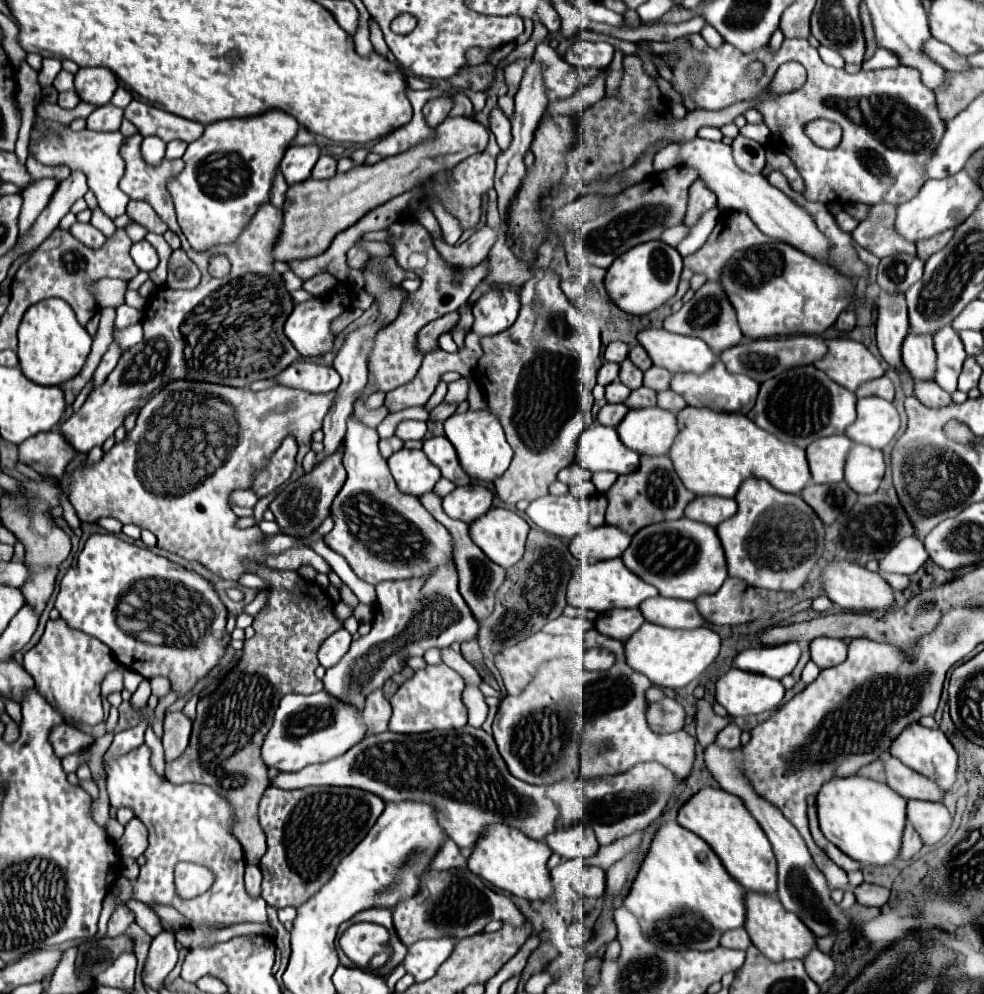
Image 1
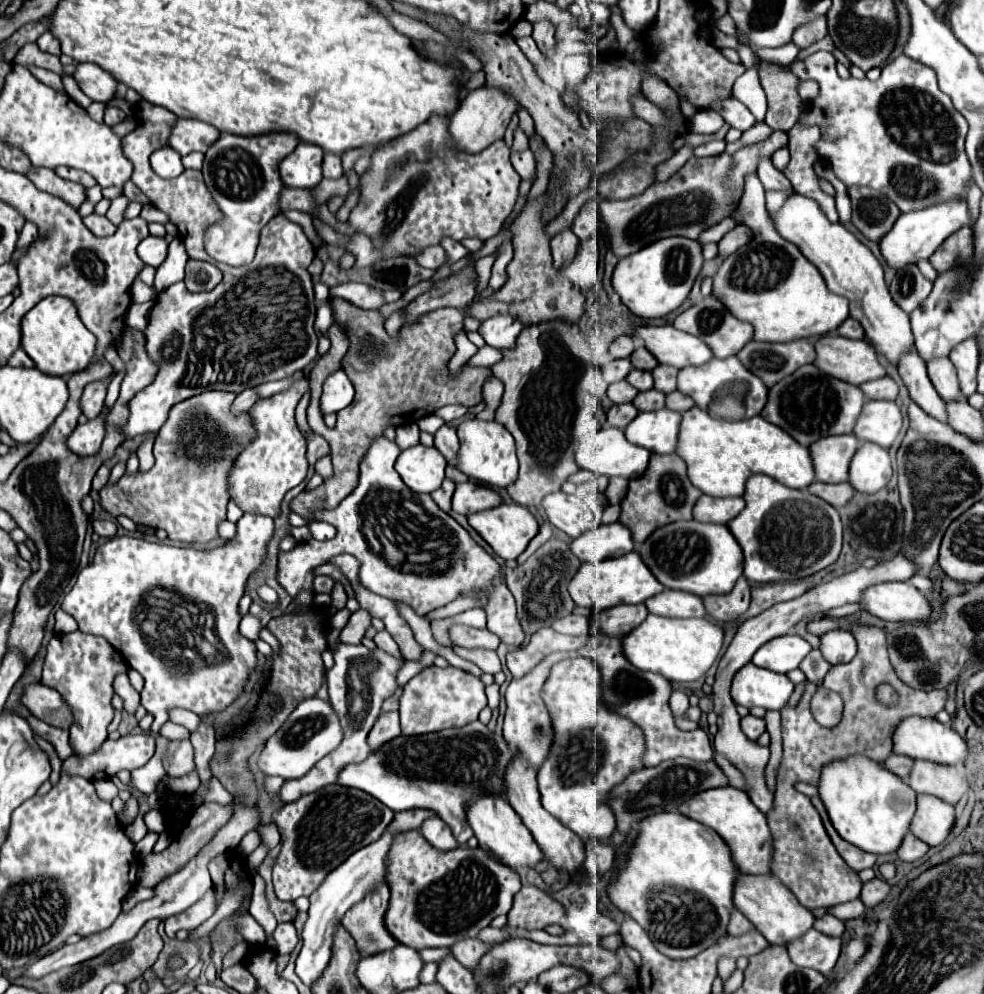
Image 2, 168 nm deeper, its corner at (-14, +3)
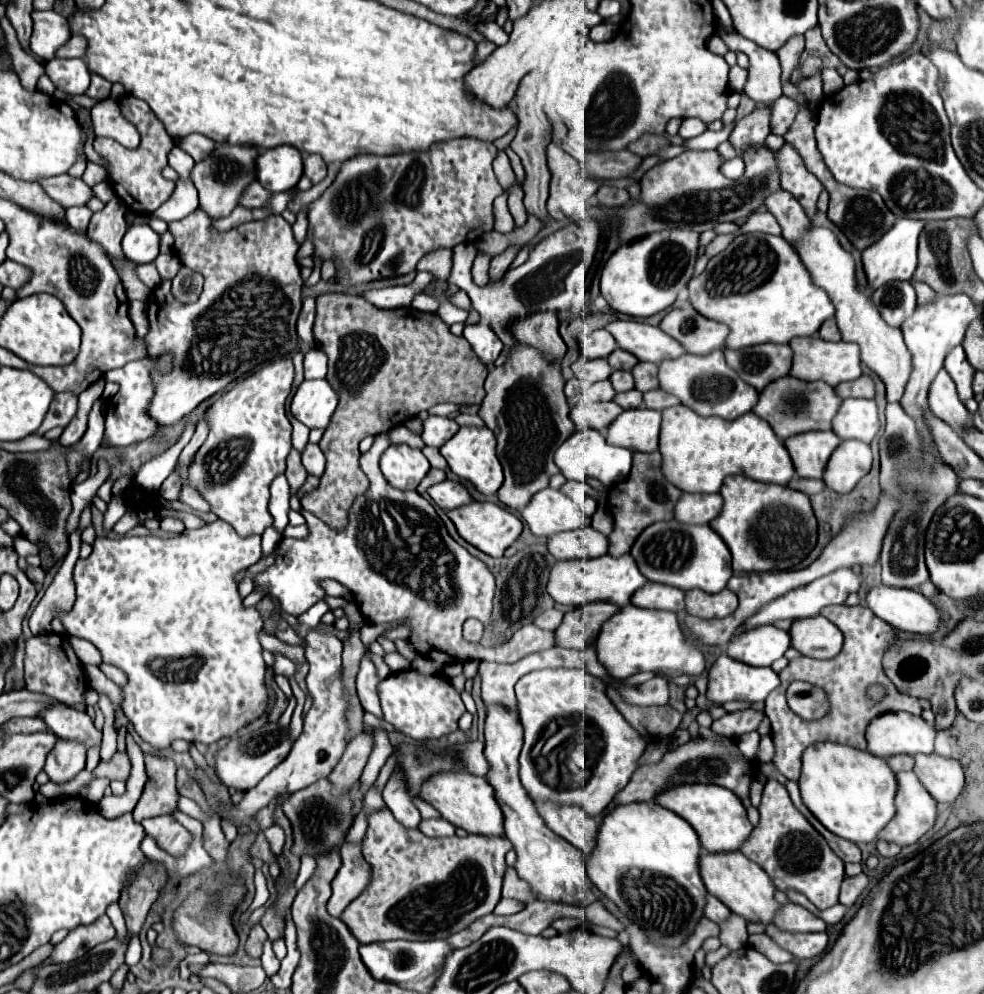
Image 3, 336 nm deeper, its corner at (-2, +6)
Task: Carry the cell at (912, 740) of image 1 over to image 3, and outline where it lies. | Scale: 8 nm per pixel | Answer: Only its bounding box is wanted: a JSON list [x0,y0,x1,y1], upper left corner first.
[867,712,935,758]

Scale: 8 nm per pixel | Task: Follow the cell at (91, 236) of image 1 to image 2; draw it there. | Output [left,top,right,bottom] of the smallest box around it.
[83,213,117,237]

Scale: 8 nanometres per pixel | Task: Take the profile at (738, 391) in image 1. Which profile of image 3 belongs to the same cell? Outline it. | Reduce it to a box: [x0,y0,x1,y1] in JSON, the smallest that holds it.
[659,350,759,420]

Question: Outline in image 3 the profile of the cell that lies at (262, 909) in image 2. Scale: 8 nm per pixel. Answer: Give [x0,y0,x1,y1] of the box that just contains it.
[261,940,279,976]

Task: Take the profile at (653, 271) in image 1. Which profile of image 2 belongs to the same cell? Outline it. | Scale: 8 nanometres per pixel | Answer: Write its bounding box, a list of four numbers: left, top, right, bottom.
[613,237,703,319]

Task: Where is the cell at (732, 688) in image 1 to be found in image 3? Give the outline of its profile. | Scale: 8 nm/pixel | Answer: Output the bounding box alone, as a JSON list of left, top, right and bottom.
[707,654,779,704]

